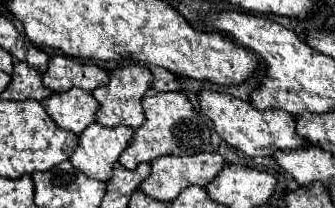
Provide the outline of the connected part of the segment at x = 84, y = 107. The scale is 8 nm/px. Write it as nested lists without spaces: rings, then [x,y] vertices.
[[[69,89],[67,93],[53,93],[45,101],[45,111],[59,127],[81,135],[87,125],[95,123],[99,103],[83,89]]]

